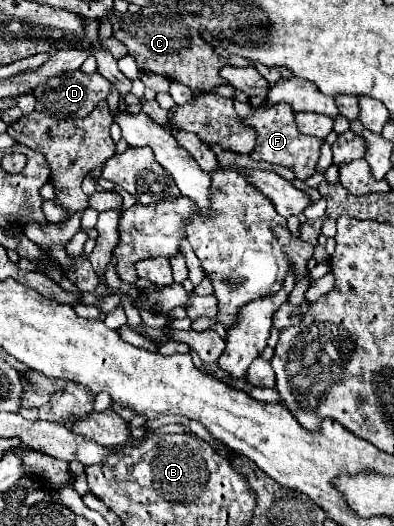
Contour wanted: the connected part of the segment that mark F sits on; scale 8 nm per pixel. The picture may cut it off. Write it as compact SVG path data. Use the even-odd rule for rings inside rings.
M285 103L273 105L273 107L261 105L261 107L257 107L253 117L247 117L243 121L247 125L255 127L255 131L257 131L257 145L251 151L253 159L283 165L283 167L291 169L295 173L295 177L301 181L305 181L307 177L311 177L315 173L321 141L317 137L305 137L303 133L297 131L297 125L293 121L293 109L289 109L289 105L285 105Z

